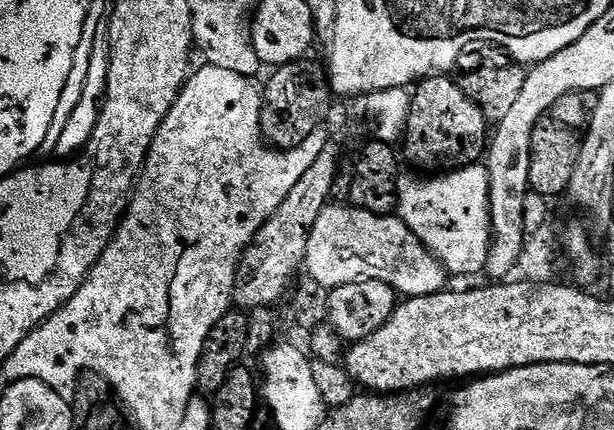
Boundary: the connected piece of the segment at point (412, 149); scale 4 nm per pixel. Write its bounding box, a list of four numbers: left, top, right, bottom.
[402,74,490,170]

